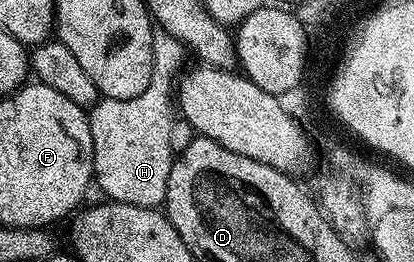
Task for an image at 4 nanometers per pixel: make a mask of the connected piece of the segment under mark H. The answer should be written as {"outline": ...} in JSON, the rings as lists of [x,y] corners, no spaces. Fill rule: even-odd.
{"outline":[[[160,30],[154,31],[153,73],[147,90],[143,90],[139,98],[127,98],[120,102],[98,102],[88,113],[93,143],[93,180],[96,187],[98,184],[109,195],[106,197],[110,201],[155,209],[160,209],[164,205],[167,178],[171,174],[171,166],[175,159],[175,147],[173,148],[175,81],[182,69],[186,67],[185,56],[187,57],[187,49],[184,44],[180,44],[171,34]]]}

